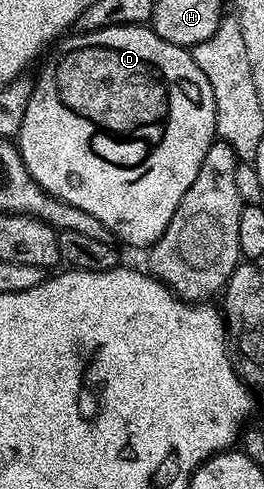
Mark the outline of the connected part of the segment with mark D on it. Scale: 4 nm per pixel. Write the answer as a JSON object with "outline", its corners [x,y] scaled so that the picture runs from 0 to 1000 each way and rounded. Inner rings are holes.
{"outline":[[[481,49],[273,72],[246,72],[208,92],[216,98],[197,115],[197,131],[155,143],[152,157],[133,157],[114,209],[98,217],[98,241],[83,241],[68,280],[76,321],[114,364],[129,364],[129,372],[159,380],[159,389],[326,438],[356,438],[356,446],[371,446],[371,454],[386,454],[386,462],[402,462],[402,470],[417,470],[458,501],[504,499],[515,507],[557,509],[591,499],[598,487],[614,487],[629,462],[644,462],[644,446],[659,446],[659,429],[674,429],[689,397],[705,397],[735,364],[750,364],[750,339],[765,339],[780,307],[795,307],[795,299],[822,284],[811,184],[795,184],[795,168],[780,168],[780,151],[750,143],[750,127],[735,127],[723,104],[678,98],[659,86],[629,86],[629,78],[598,78],[598,70],[580,65],[572,55]]]}

